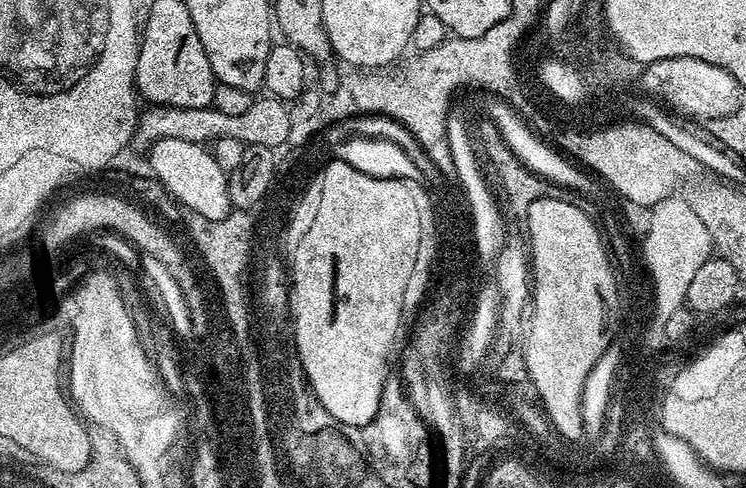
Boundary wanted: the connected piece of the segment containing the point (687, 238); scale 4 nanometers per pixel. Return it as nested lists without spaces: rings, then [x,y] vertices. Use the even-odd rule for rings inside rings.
[[[671,194],[665,200],[650,208],[646,220],[652,226],[652,235],[648,242],[648,258],[652,263],[652,271],[659,285],[660,314],[668,317],[673,308],[680,302],[688,282],[698,274],[698,266],[702,266],[713,255],[714,249],[710,230],[702,226],[698,214],[690,210],[687,199]]]

